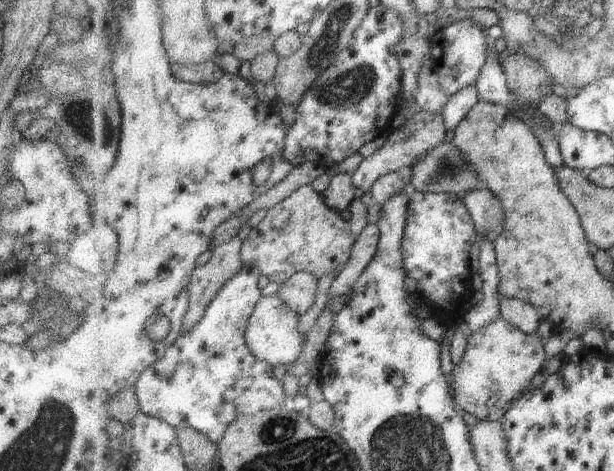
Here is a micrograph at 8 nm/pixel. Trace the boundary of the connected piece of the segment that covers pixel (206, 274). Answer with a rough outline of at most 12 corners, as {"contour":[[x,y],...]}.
{"contour":[[216,248],[196,267],[189,286],[186,329],[200,324],[208,305],[244,267],[241,248]]}

